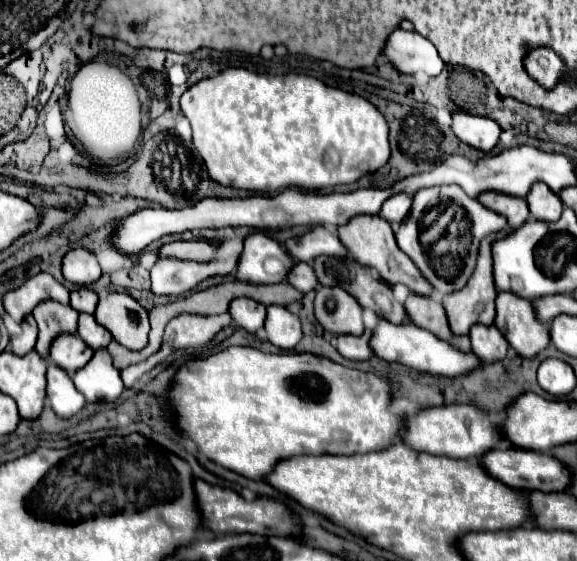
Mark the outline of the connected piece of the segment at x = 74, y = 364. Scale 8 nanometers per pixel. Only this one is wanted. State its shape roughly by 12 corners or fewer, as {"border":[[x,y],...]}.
{"border":[[59,334],[49,358],[69,374],[83,368],[93,350],[75,334]]}

